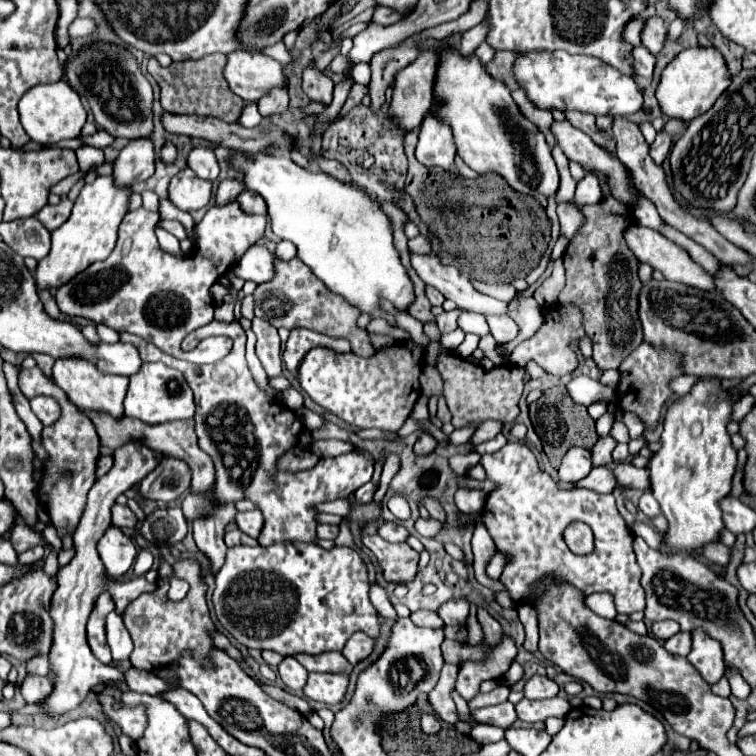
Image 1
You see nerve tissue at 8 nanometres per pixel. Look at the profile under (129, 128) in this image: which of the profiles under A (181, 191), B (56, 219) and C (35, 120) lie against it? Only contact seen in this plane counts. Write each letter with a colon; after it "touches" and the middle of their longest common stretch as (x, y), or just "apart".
A: apart
B: apart
C: touches (73, 88)

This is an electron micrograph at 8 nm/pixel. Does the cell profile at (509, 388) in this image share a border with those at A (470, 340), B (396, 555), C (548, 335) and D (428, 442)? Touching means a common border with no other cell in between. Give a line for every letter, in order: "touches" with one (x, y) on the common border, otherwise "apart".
A: touches (457, 355)
B: apart
C: touches (516, 365)
D: apart

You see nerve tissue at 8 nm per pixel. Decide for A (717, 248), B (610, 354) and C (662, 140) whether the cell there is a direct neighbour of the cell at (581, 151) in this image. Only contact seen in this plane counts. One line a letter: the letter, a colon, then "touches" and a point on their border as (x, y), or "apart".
A: touches (620, 161)
B: touches (610, 188)
C: apart

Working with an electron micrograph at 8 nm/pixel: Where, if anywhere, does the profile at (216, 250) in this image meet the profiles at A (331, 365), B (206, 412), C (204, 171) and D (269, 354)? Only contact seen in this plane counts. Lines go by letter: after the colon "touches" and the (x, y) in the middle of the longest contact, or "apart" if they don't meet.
A: apart
B: touches (152, 343)
C: apart
D: apart

